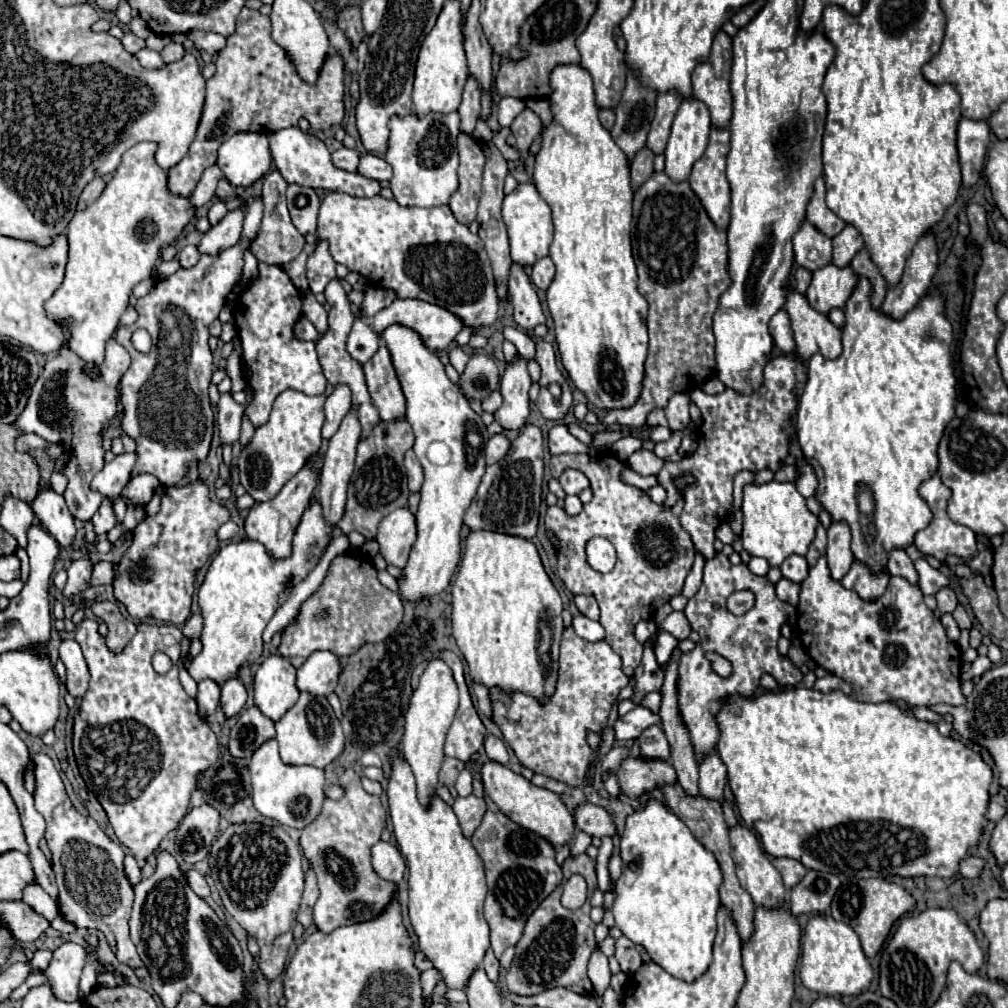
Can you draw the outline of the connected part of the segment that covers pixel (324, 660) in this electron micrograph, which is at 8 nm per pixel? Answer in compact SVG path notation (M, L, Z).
M314 652L302 668L298 668L298 690L306 690L314 696L330 694L340 676L340 658L332 652Z

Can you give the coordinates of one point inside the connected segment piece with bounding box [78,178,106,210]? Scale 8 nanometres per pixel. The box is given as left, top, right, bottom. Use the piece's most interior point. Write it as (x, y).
(93, 189)

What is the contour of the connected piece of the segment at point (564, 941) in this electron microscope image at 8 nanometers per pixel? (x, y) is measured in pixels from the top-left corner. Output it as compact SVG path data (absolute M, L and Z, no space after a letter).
M588 854L568 856L562 864L564 876L582 874L588 882L588 900L578 910L568 910L560 904L560 888L556 888L528 918L524 926L524 936L516 944L514 962L506 974L506 988L520 996L536 996L550 988L566 988L576 994L592 994L592 982L586 976L586 964L596 948L594 928L596 924L590 920L590 896L596 888L596 862Z

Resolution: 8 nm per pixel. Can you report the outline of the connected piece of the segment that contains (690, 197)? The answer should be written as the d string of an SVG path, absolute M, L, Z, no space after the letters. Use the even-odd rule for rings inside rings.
M652 172L650 180L646 180L634 192L634 218L632 218L632 252L638 268L638 292L648 302L648 358L644 364L642 392L638 396L638 404L630 408L610 410L604 416L604 424L622 424L630 428L642 428L646 424L646 416L652 408L664 408L668 398L674 392L692 392L700 388L708 378L716 372L714 358L714 334L712 334L712 316L716 312L720 296L730 288L732 278L728 272L728 240L726 230L720 230L704 210L702 202L690 188L686 180L676 182L670 180L664 172Z

